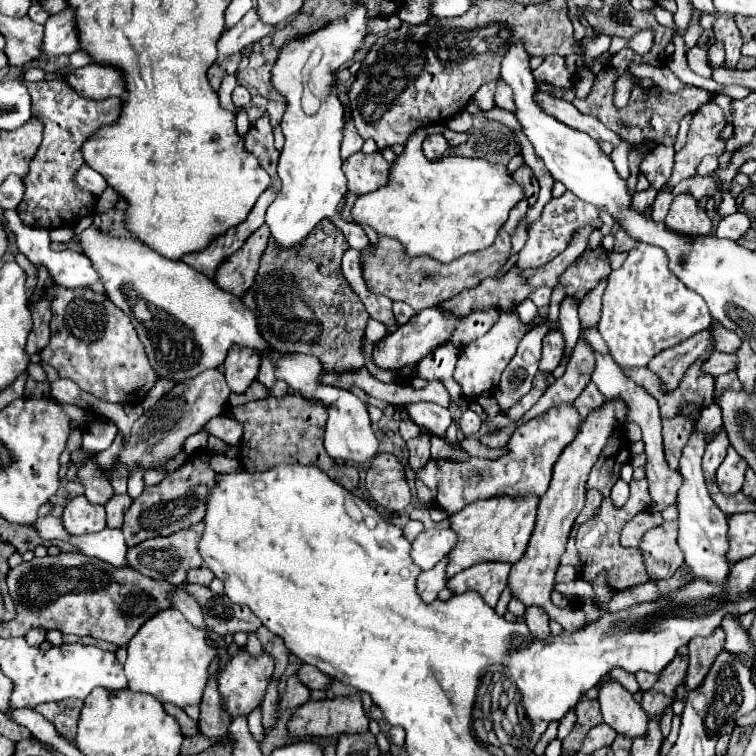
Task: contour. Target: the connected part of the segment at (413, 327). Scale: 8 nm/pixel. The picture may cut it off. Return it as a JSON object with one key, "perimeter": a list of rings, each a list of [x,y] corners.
{"perimeter":[[[427,308],[417,312],[409,324],[405,326],[397,326],[387,338],[383,338],[379,344],[373,346],[373,362],[377,368],[381,370],[391,370],[397,372],[403,366],[409,364],[417,364],[419,360],[423,360],[431,350],[435,350],[439,344],[449,340],[449,334],[455,330],[457,324],[457,316],[451,316],[449,312],[443,312],[439,308]]]}

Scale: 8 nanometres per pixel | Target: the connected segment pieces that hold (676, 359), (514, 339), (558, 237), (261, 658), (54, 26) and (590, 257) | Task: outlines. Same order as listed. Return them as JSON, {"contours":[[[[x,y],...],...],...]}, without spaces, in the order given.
{"contours":[[[[711,330],[699,332],[699,334],[691,336],[689,340],[677,344],[675,348],[659,352],[647,364],[647,368],[659,376],[663,392],[669,394],[669,392],[673,392],[679,386],[685,370],[695,362],[695,358],[705,354],[705,352],[713,352]]],[[[515,308],[513,310],[499,310],[499,320],[493,324],[493,328],[485,336],[463,346],[459,352],[459,360],[457,360],[457,368],[453,372],[453,378],[461,386],[463,396],[465,398],[477,398],[483,392],[495,392],[499,386],[501,374],[507,368],[507,364],[511,362],[511,358],[515,356],[515,350],[517,350],[523,334],[525,334],[525,330],[531,330],[539,324],[545,324],[545,320],[547,320],[547,316],[537,314],[529,324],[523,324]]],[[[565,192],[561,198],[551,198],[547,202],[547,206],[543,208],[541,220],[537,224],[533,224],[533,228],[529,230],[527,244],[517,256],[517,266],[519,268],[539,268],[539,266],[551,262],[557,254],[561,254],[567,248],[567,244],[575,236],[577,228],[581,226],[581,222],[583,222],[583,226],[591,226],[595,230],[603,226],[597,208],[591,208],[591,204],[585,204],[583,200],[575,200],[573,194]]],[[[241,648],[235,656],[229,658],[227,666],[217,676],[217,686],[219,686],[221,700],[223,700],[223,708],[227,710],[227,714],[231,718],[237,718],[237,716],[247,718],[255,708],[261,706],[263,696],[265,696],[267,686],[273,676],[273,668],[275,668],[275,660],[267,652],[263,652],[259,656],[251,656],[245,648]]],[[[67,8],[59,14],[49,16],[43,26],[43,42],[41,42],[41,56],[45,60],[73,54],[77,52],[77,28],[73,28],[73,12]]],[[[597,248],[587,252],[585,258],[579,260],[577,264],[569,266],[567,272],[559,278],[559,282],[565,284],[567,296],[575,296],[581,300],[599,280],[607,278],[609,274],[611,268],[609,268],[607,254],[603,252],[603,248]]]]}

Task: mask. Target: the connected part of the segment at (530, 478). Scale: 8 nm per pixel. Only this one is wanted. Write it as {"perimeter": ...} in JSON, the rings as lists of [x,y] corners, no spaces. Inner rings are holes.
{"perimeter":[[[571,404],[553,408],[527,424],[519,426],[509,442],[507,454],[497,460],[479,460],[471,458],[465,462],[427,462],[427,466],[417,474],[429,490],[433,492],[433,502],[447,514],[455,514],[471,502],[493,498],[493,496],[537,496],[541,498],[551,482],[553,464],[557,462],[563,448],[575,438],[579,426],[577,410]],[[517,482],[517,484],[515,484]]]}

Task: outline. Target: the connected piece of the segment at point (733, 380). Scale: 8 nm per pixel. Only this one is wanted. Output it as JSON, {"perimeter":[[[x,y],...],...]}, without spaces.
{"perimeter":[[[729,372],[729,374],[723,374],[723,376],[715,378],[715,390],[721,392],[725,388],[733,388],[733,390],[739,390],[741,388],[741,382],[737,378],[737,372]]]}

